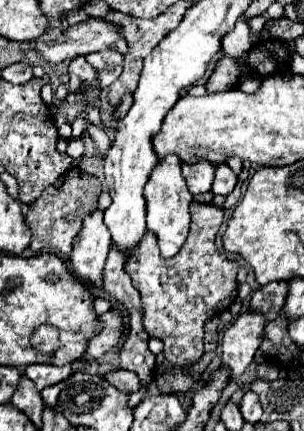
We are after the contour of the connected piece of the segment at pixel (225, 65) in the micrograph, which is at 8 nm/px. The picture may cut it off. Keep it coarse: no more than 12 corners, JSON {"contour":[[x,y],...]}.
{"contour":[[223,56],[217,64],[209,92],[237,88],[239,66],[233,58]]}

